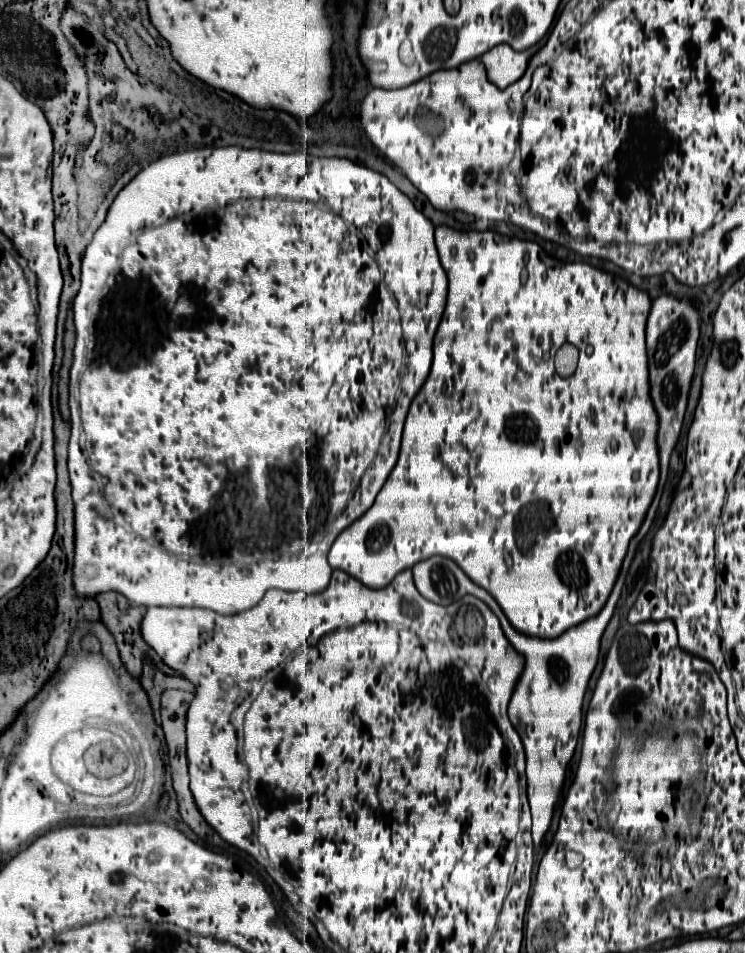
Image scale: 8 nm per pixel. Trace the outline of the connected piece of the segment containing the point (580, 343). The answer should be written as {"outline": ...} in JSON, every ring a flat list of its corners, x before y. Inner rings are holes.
{"outline":[[439,226,435,228,435,244,449,278,449,296,443,322,435,334,433,366,425,384,411,402,403,430,399,464,395,464,389,480,385,482,385,488,381,488,377,494,377,504,373,504,373,508,369,508,369,512,365,512,357,524,351,524,345,528,345,532,341,532,341,536,337,536,333,548,329,550,329,564,331,568,339,568,357,578,369,588,385,588,399,572,411,568,413,564,435,554,447,556,453,558,477,586,485,588,497,600,515,630,537,638,557,638,567,628,595,616,607,602,621,562,627,554,629,540,639,530,659,482,659,458,655,442,657,414,649,400,645,354,645,322,651,300,645,292,635,290,627,282,623,282,623,288,615,284,613,290,613,276,585,262,573,262,547,270,539,259,541,247,538,243,507,238,491,230,457,232,447,226],[564,343,579,348,579,366,569,378,555,374,554,355],[545,346,550,346,549,362,543,360]]}

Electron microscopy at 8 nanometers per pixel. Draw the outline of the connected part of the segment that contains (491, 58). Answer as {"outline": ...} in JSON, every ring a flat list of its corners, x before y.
{"outline":[[497,44,497,48,485,52,479,62,485,64,489,82,493,82,497,88,507,88,517,78,521,78,533,52,533,48,529,48,527,52,517,52,509,48,509,44]]}

